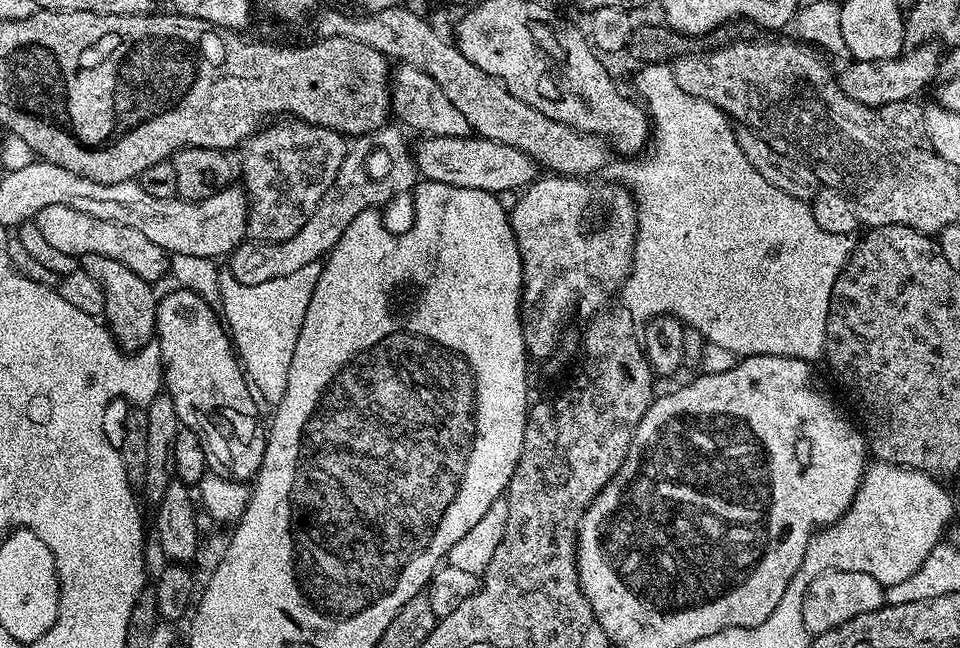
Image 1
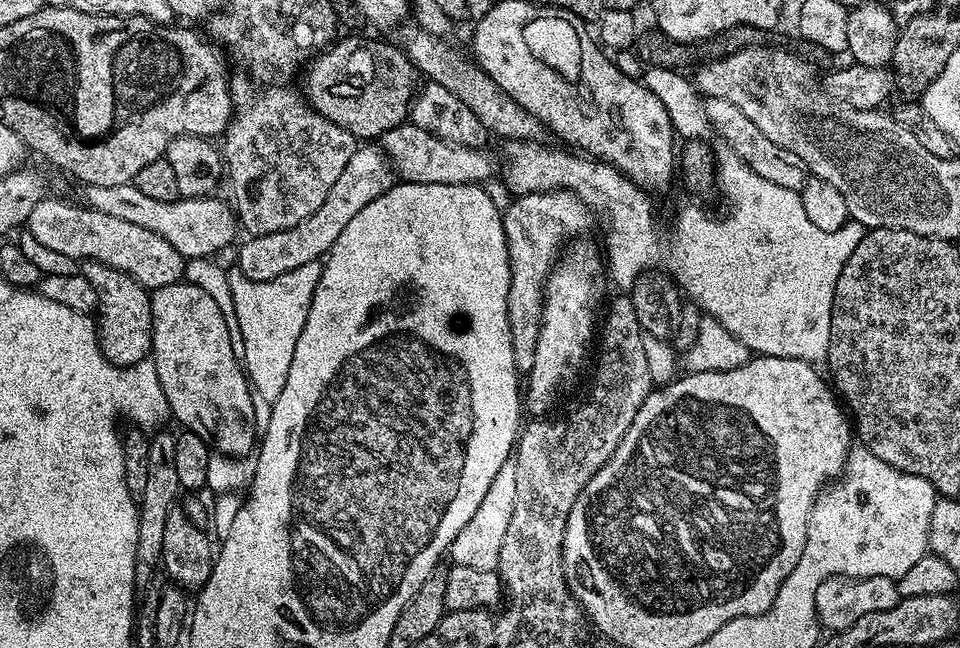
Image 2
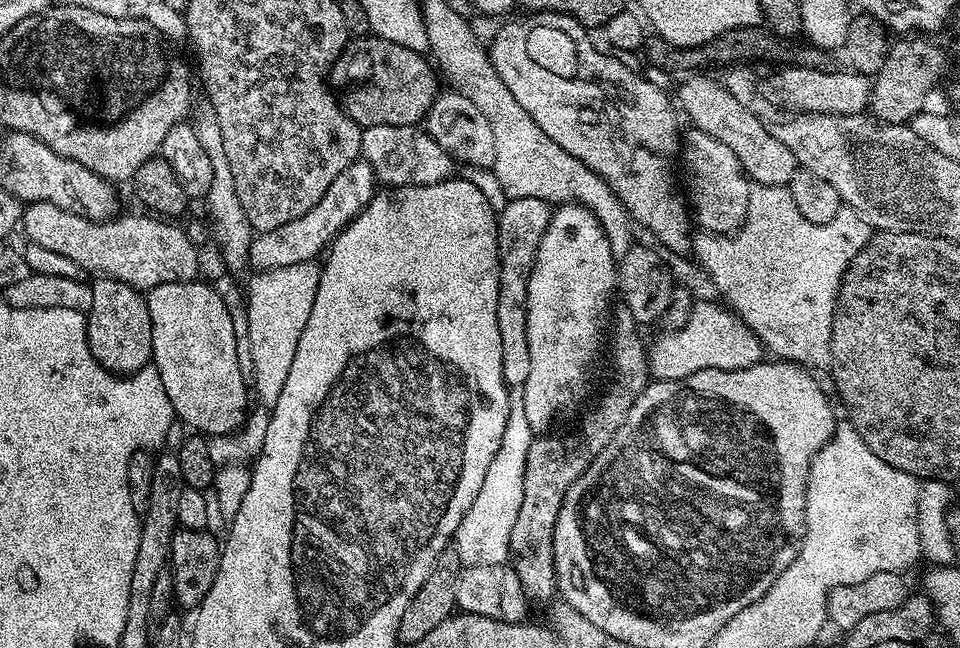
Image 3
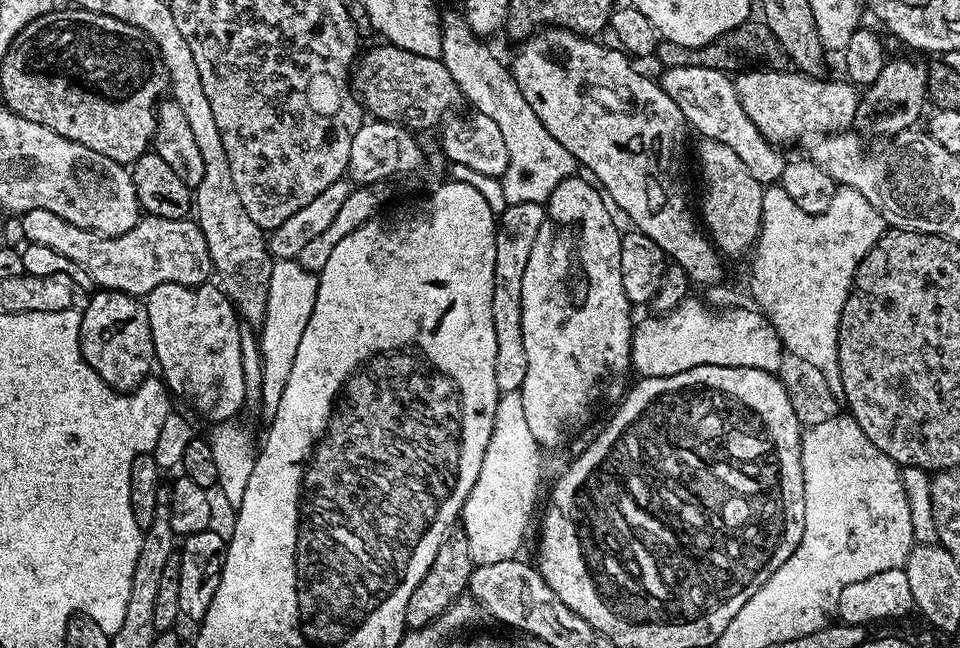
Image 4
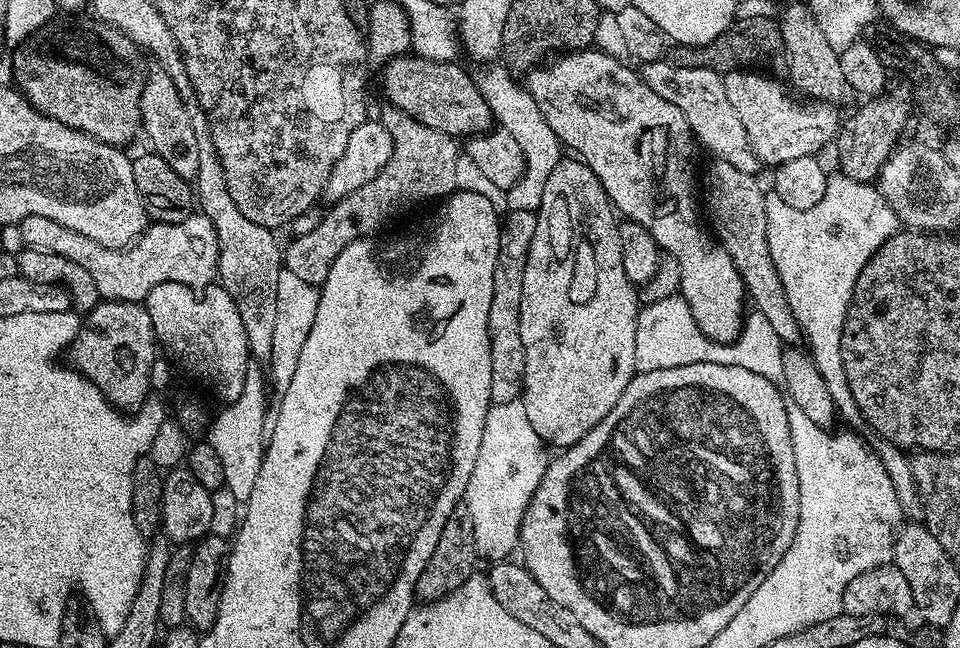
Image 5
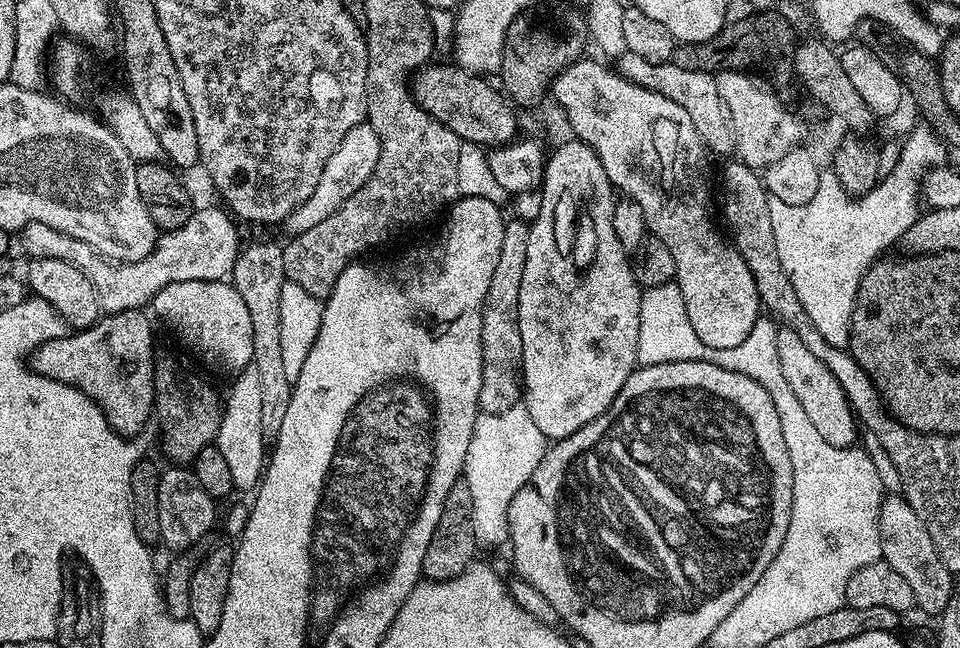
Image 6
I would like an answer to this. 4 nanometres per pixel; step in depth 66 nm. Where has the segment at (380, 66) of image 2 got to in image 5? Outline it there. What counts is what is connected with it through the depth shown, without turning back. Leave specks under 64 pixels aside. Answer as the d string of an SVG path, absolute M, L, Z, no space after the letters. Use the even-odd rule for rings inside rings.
M415 54L395 56L393 60L387 61L384 68L384 96L387 103L393 108L410 114L422 126L430 126L439 132L445 132L453 138L471 138L479 136L481 132L489 131L493 127L494 117L484 100L484 95L478 90L473 75L463 72L456 62L434 62Z

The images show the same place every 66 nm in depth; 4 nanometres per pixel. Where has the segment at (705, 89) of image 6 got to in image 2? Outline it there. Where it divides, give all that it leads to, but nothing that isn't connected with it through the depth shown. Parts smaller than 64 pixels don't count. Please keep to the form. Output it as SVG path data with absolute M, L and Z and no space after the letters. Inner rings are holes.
M710 96L703 101L703 105L711 131L713 133L716 131L724 139L721 141L727 147L734 149L736 156L750 165L754 174L758 174L758 178L766 178L766 182L774 182L774 186L786 186L786 190L795 192L799 192L804 187L804 183L810 178L810 173L804 167L802 158L778 146L778 142L770 142L770 138L766 138L766 134L762 134L762 130L758 130L758 126L754 126L754 122L750 122L750 118L746 118L746 114L738 110L738 106L734 106L734 102L726 102L726 98Z

